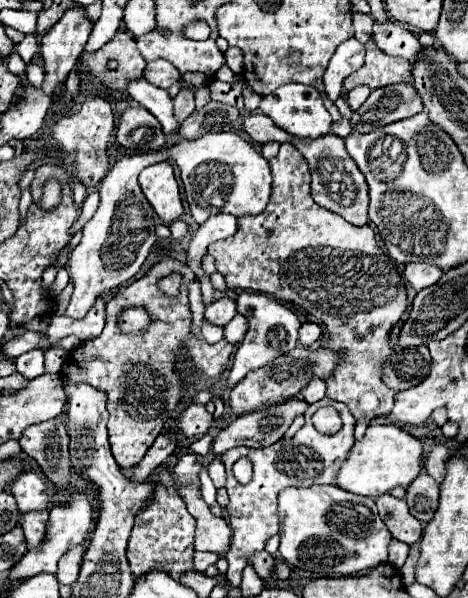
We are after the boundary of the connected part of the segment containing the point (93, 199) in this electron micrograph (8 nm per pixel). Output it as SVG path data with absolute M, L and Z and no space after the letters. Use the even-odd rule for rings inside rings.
M98 192L90 193L83 202L82 212L76 226L74 228L81 228L86 222L88 222L96 212L99 205L99 194Z

